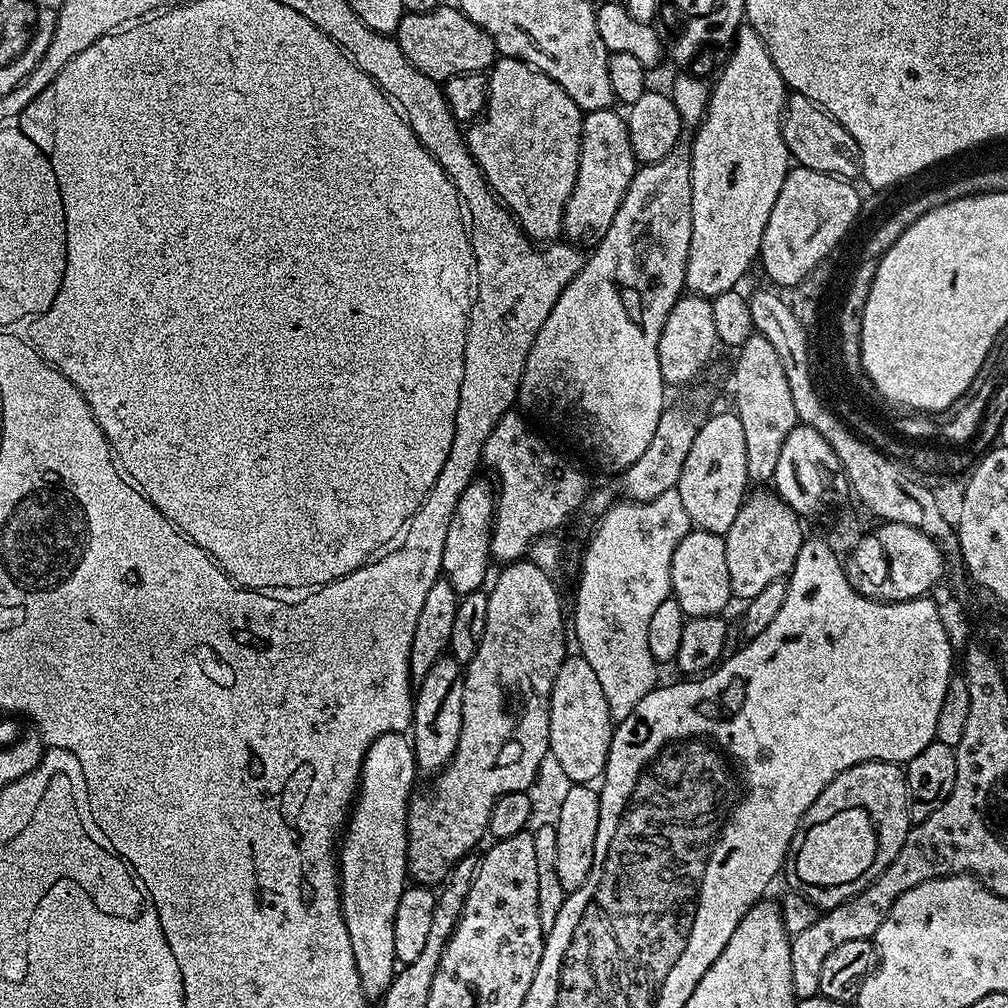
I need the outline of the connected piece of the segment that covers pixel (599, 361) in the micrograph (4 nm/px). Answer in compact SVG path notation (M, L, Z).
M680 142L672 152L660 161L645 163L637 167L634 178L622 198L622 206L618 206L618 214L614 214L614 222L610 222L610 230L601 238L600 243L591 249L574 279L562 290L558 302L554 302L554 310L546 314L546 322L542 322L542 330L534 338L534 346L530 346L530 354L526 354L526 366L520 379L518 404L521 409L529 408L548 420L557 420L560 424L569 424L576 431L576 436L588 447L588 452L604 468L623 470L628 468L642 454L646 454L646 446L654 438L654 430L658 430L658 422L662 418L666 401L664 391L666 385L662 378L662 370L658 366L658 338L662 338L662 326L666 326L666 318L676 301L685 291L684 275L690 250L690 230L692 229L692 149L687 143Z

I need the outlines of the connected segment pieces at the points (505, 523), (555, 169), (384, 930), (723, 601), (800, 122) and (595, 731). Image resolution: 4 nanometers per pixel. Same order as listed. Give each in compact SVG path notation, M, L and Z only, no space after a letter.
M519 411L507 412L490 430L490 438L486 438L483 467L496 472L496 516L492 520L492 560L511 562L527 557L528 548L536 537L548 533L559 533L560 527L575 514L579 508L585 507L590 495L588 476L580 468L575 468L568 460L563 460L522 417Z
M500 56L487 73L488 102L478 122L467 125L468 152L482 170L484 180L507 211L520 223L520 229L533 242L552 242L561 235L564 207L578 176L585 113L558 86L536 68L512 56Z
M402 732L382 734L366 750L364 765L360 771L358 791L338 844L338 883L340 885L340 909L350 934L350 946L354 950L354 966L358 966L358 978L365 996L379 998L392 985L398 971L394 954L394 913L398 911L398 898L402 898L409 883L408 875L408 802L414 795L418 769L411 739Z
M693 530L678 542L674 562L670 564L672 596L682 606L685 617L719 616L734 597L730 586L730 569L726 566L726 546L723 536L713 532Z
M792 92L784 101L784 115L780 125L782 126L782 138L788 147L789 157L799 167L818 170L822 174L838 176L849 182L855 181L860 176L857 157L851 151L848 153L844 149L853 147L850 134L829 112L822 111L810 98Z
M565 655L562 666L558 666L558 674L554 678L548 709L550 710L548 746L551 759L556 759L561 774L572 784L591 785L599 781L603 777L610 754L614 721L602 685L598 683L590 662L586 662L584 656Z

